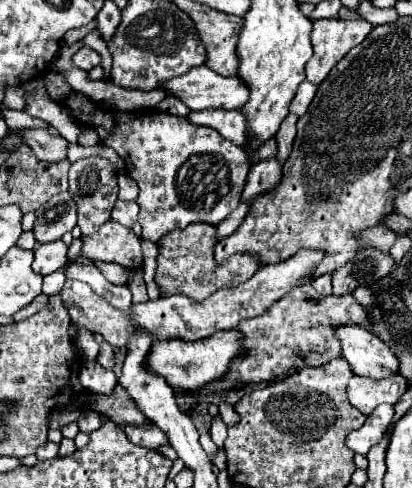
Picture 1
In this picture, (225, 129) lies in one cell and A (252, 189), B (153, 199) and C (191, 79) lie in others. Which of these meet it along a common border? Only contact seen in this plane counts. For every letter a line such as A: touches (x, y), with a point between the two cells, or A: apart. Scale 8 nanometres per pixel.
A: apart
B: touches (216, 131)
C: touches (216, 108)

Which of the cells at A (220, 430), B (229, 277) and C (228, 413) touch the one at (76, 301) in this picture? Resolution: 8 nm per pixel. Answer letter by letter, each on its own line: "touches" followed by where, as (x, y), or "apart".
A: apart
B: touches (215, 291)
C: apart

